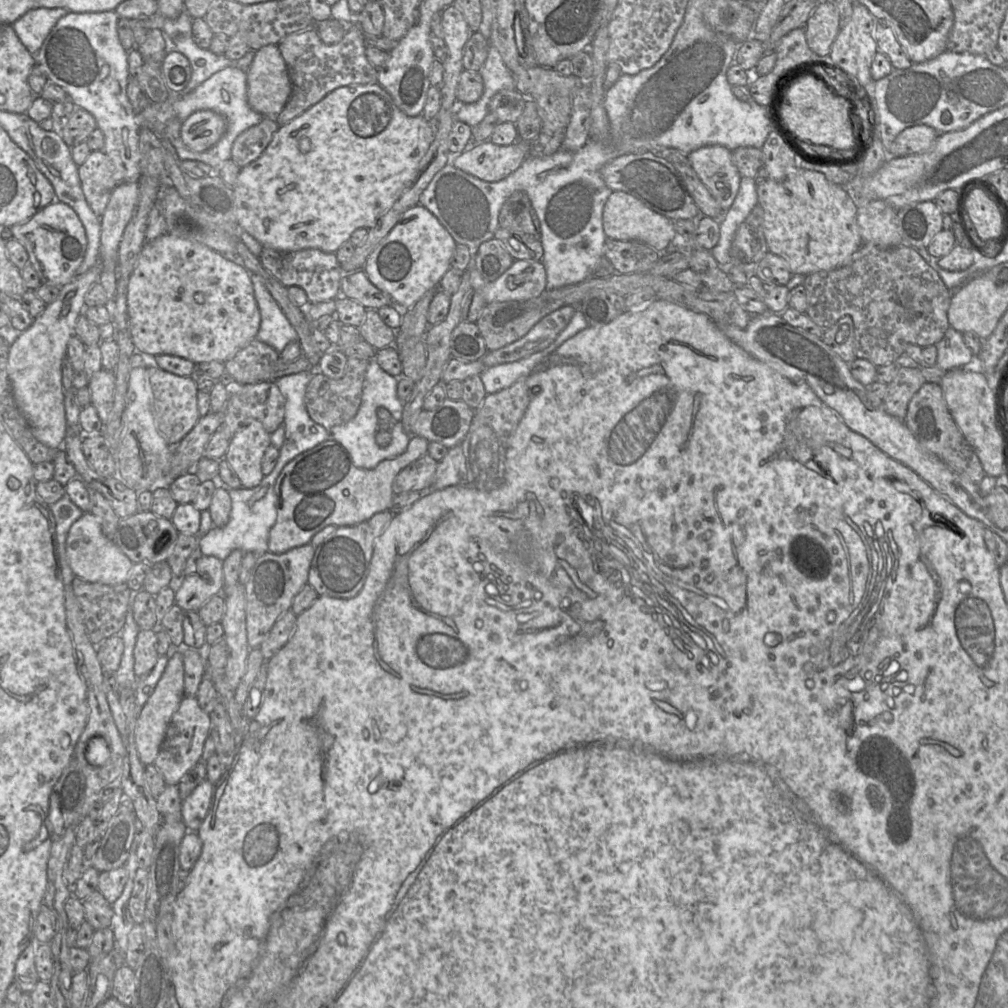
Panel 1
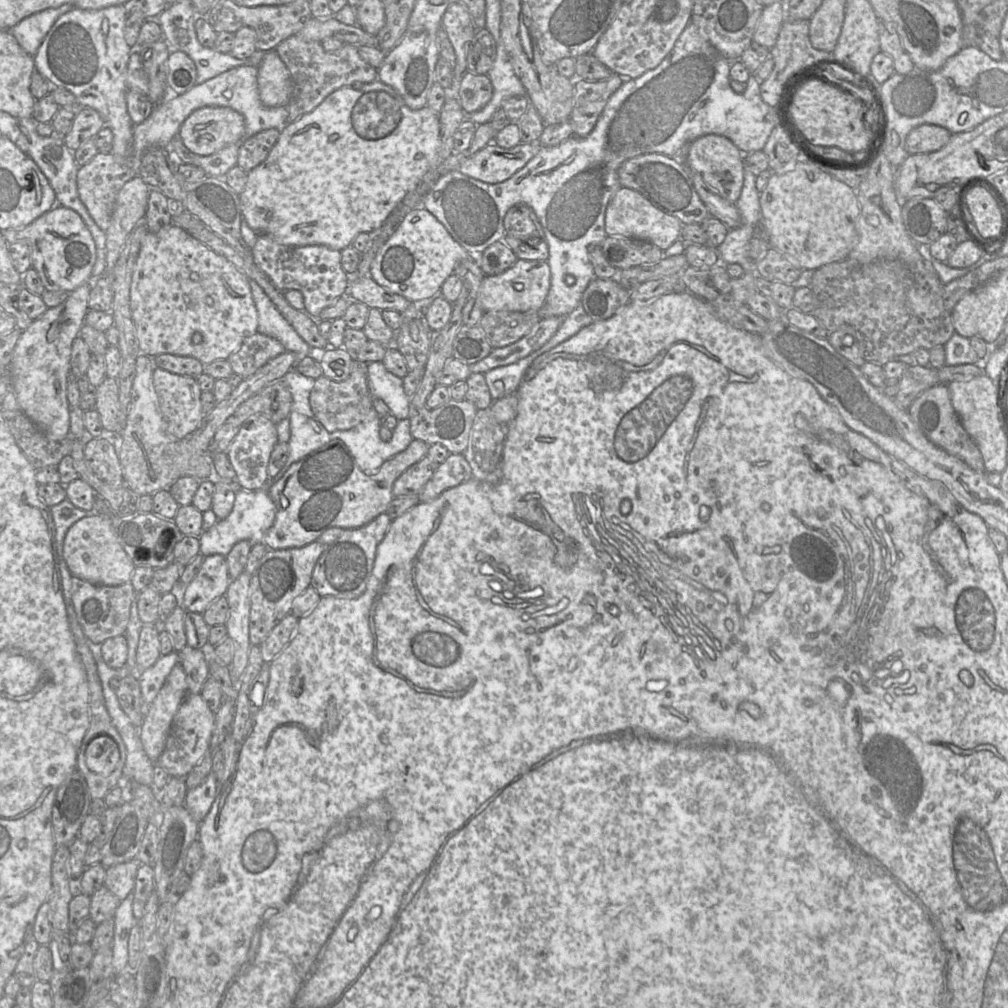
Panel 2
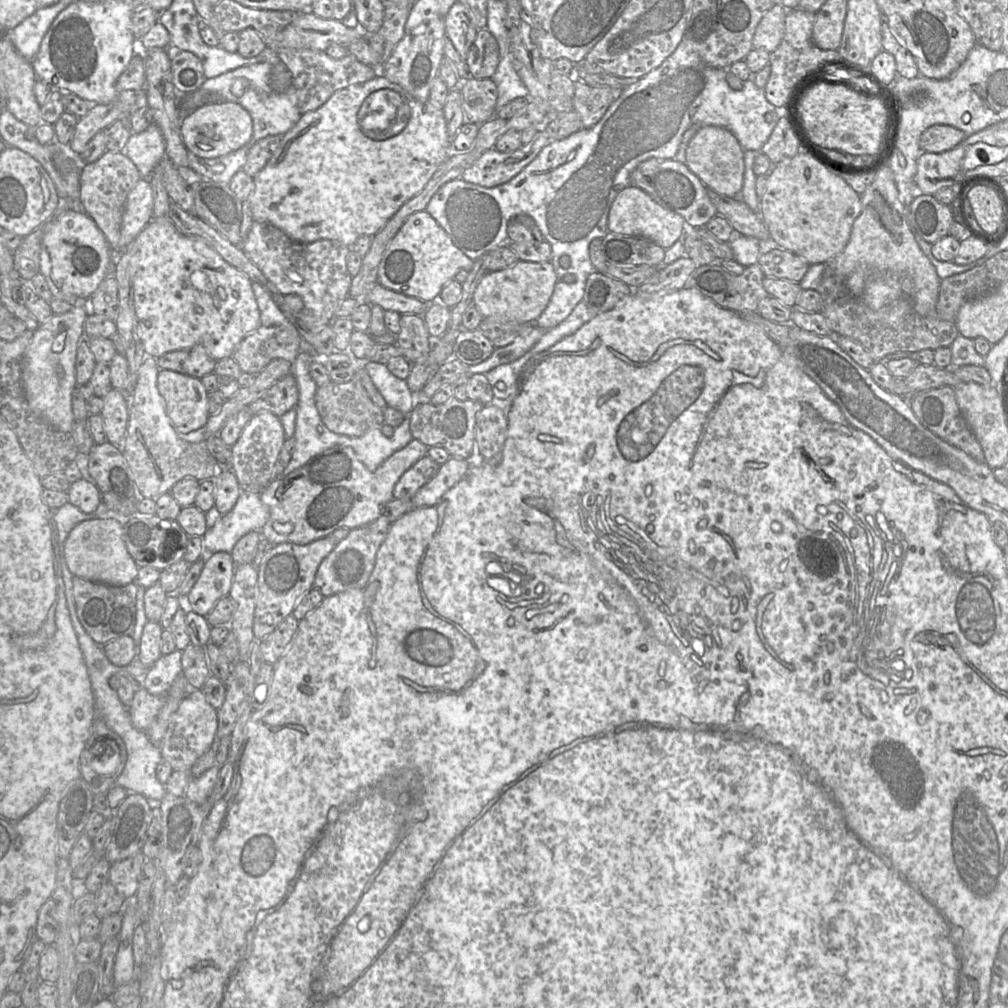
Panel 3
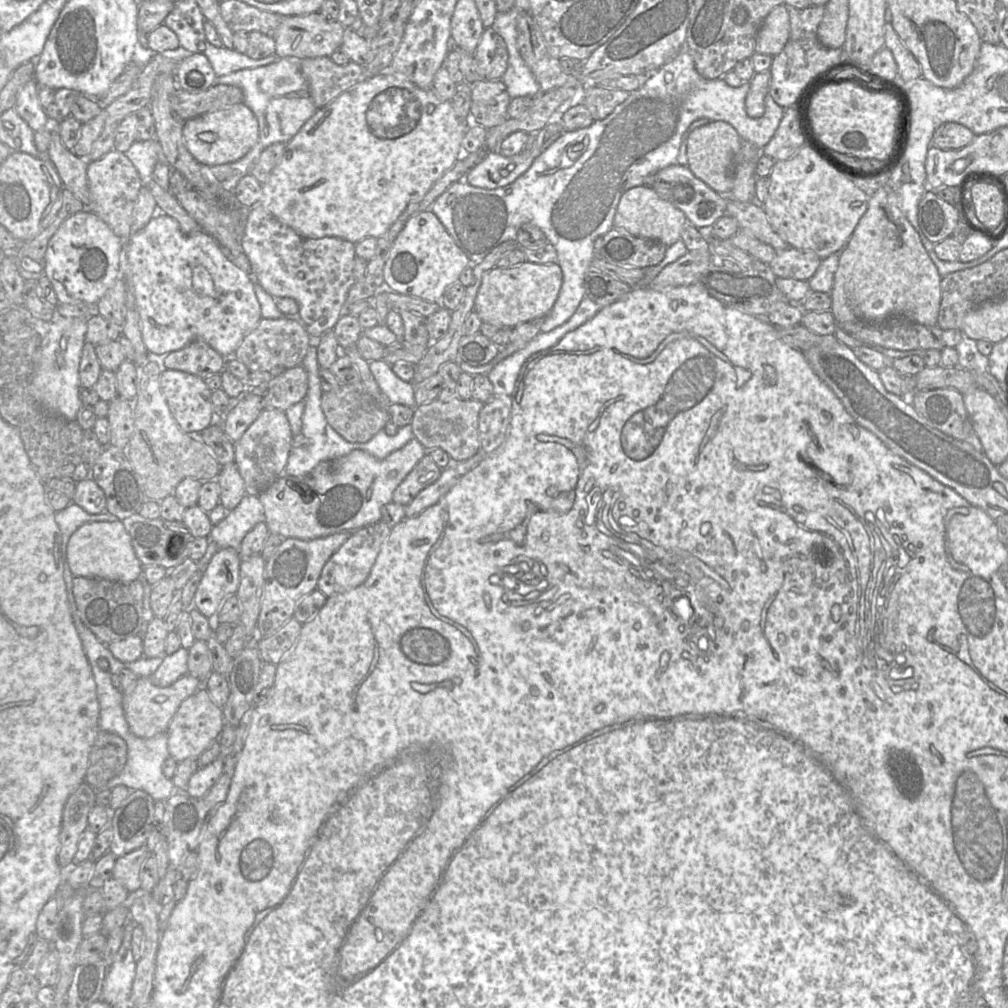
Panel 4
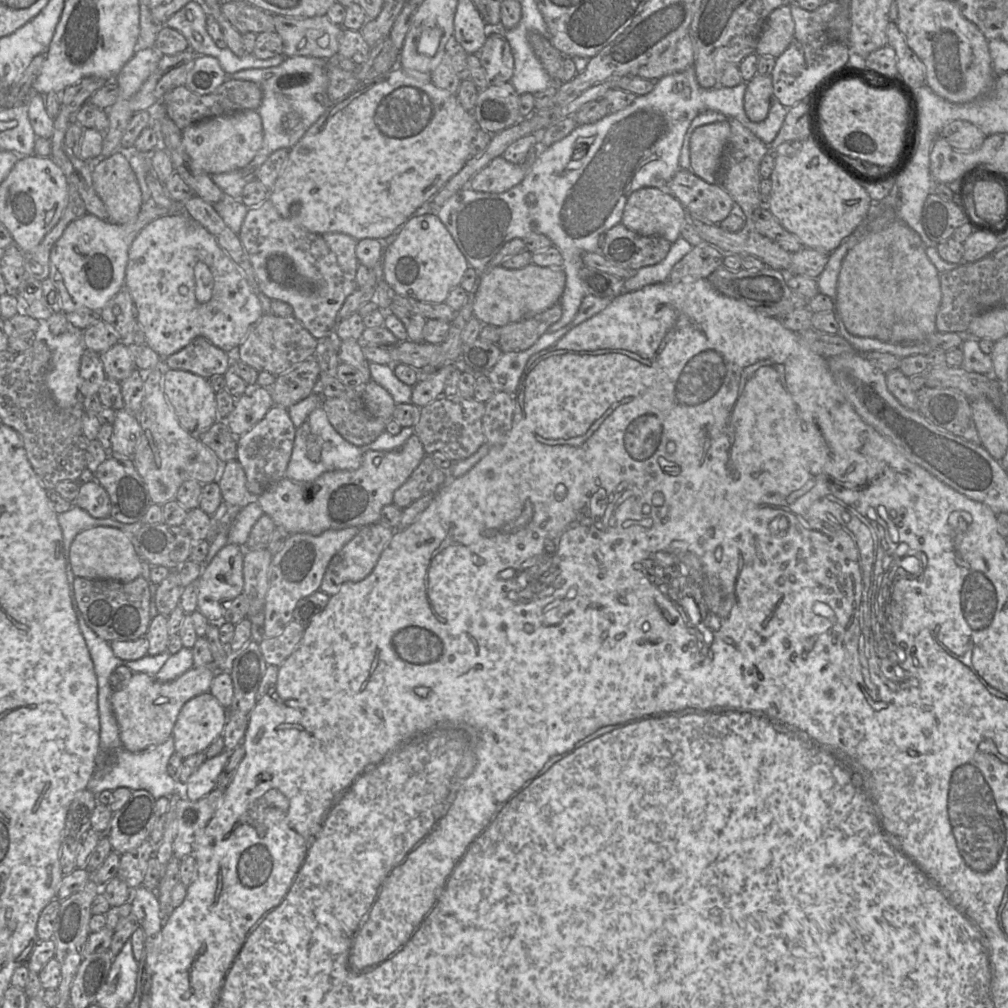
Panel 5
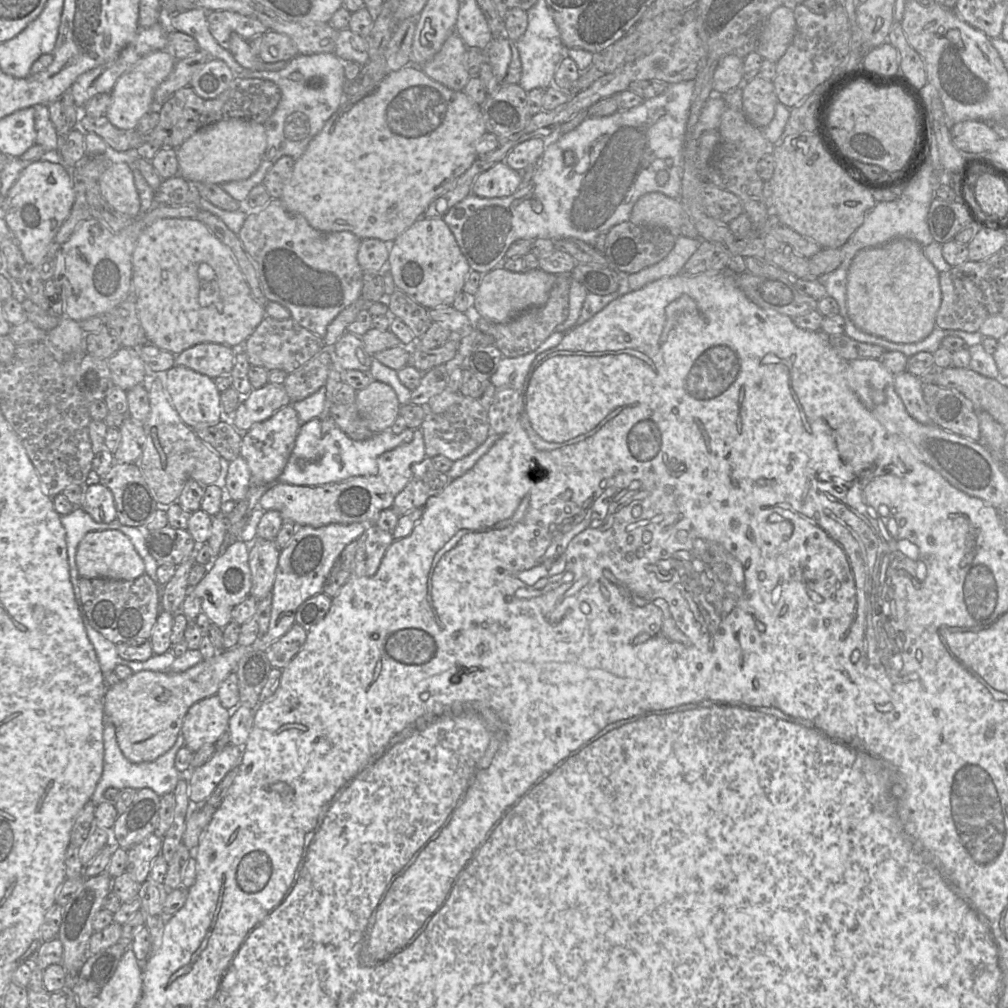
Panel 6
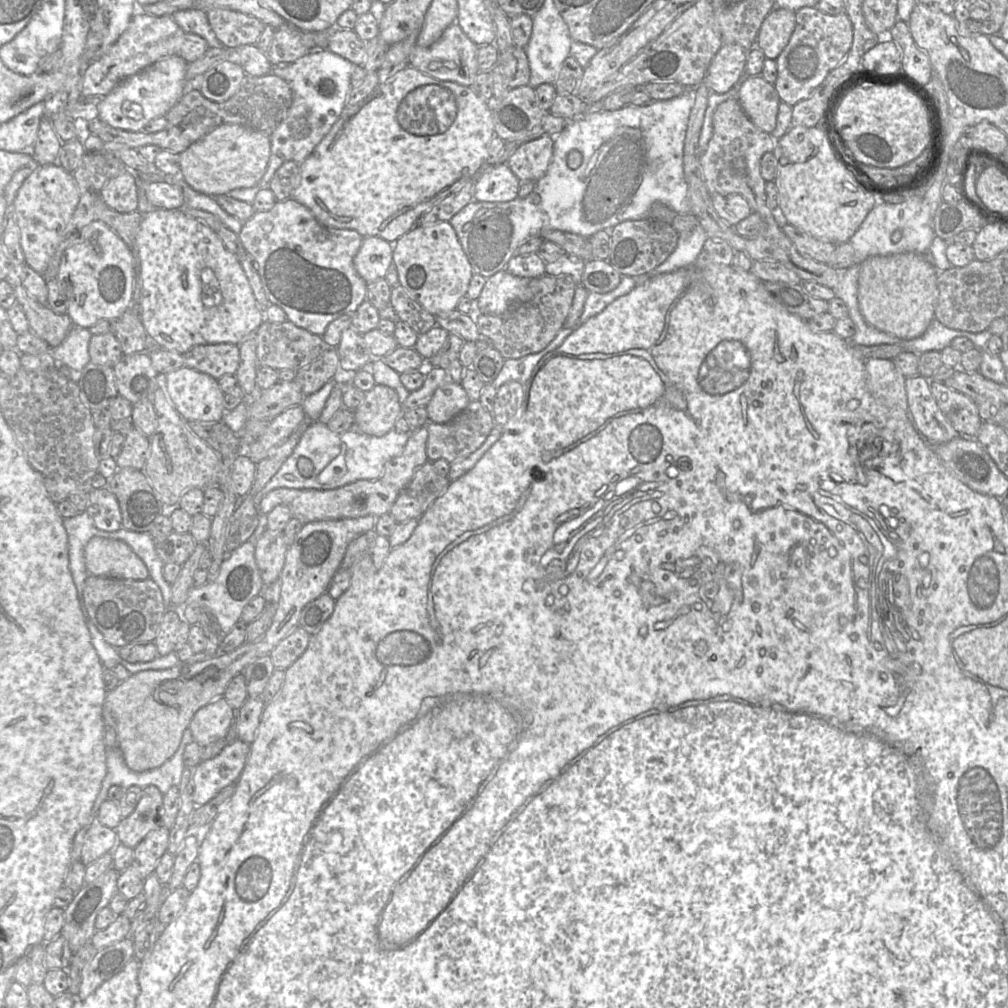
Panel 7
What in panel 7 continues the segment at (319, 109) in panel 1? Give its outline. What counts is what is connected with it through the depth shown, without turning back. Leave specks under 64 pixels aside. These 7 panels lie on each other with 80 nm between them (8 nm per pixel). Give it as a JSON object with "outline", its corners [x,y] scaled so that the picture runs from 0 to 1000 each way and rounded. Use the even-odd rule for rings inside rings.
{"outline":[[[406,64],[381,83],[375,83],[373,89],[353,105],[343,106],[342,103],[337,116],[325,133],[298,163],[299,179],[287,197],[294,198],[304,204],[314,218],[323,224],[352,228],[360,236],[373,234],[384,240],[395,238],[414,223],[417,215],[434,200],[457,188],[464,180],[471,180],[482,161],[484,143],[490,134],[489,117],[483,99],[475,96],[467,86],[448,80],[435,79]]]}

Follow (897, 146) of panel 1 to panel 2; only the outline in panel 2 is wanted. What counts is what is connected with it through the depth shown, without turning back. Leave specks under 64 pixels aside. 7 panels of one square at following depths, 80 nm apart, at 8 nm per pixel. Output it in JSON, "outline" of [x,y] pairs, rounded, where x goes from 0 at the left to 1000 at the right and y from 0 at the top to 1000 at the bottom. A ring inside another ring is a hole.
{"outline":[[[916,123],[907,127],[899,137],[899,149],[902,154],[929,151],[943,138],[944,133],[938,127]]]}

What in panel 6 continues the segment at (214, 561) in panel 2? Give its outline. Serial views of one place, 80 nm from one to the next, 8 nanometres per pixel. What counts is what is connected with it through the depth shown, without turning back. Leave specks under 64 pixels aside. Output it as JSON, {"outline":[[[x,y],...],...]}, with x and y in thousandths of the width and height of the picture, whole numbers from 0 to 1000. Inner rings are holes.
{"outline":[[[240,536],[232,537],[214,554],[212,562],[198,578],[188,584],[199,595],[200,607],[218,623],[222,623],[230,616],[230,604],[248,590],[250,577],[246,557],[247,541]]]}

